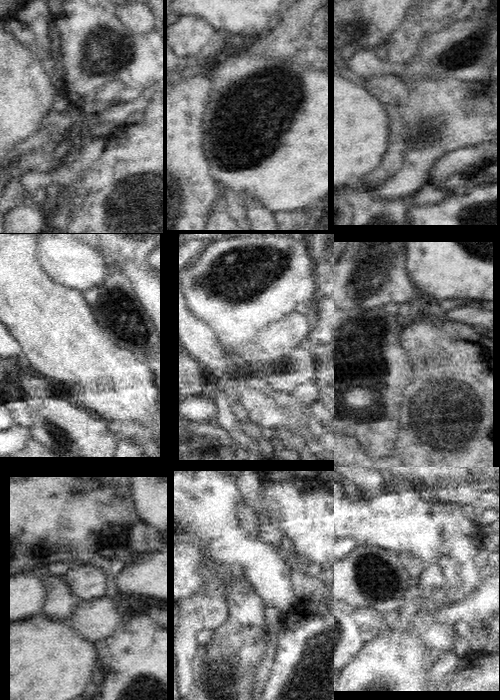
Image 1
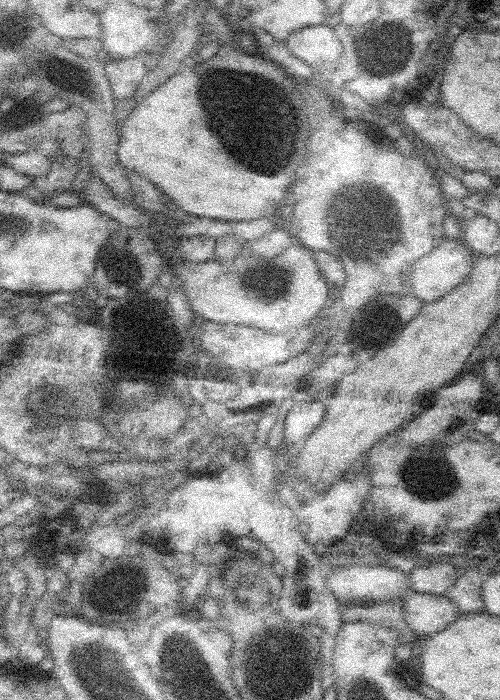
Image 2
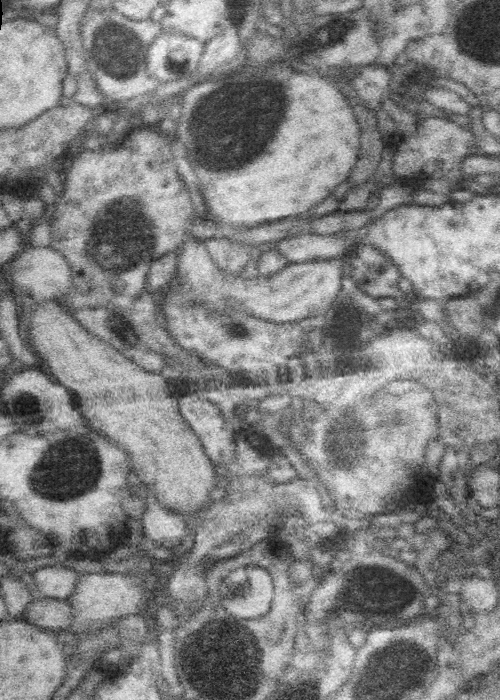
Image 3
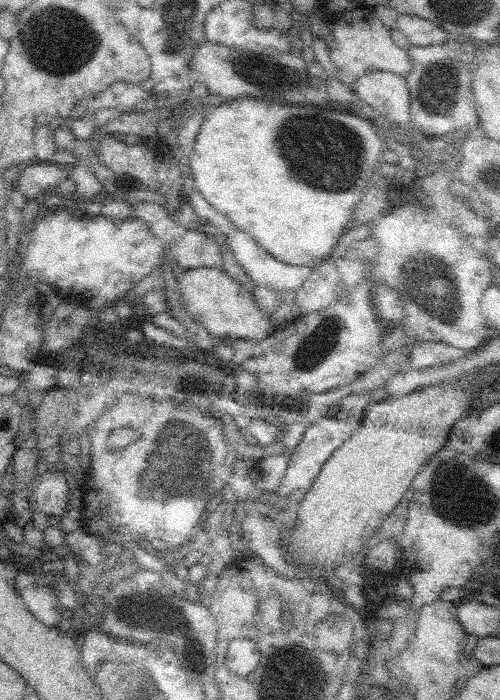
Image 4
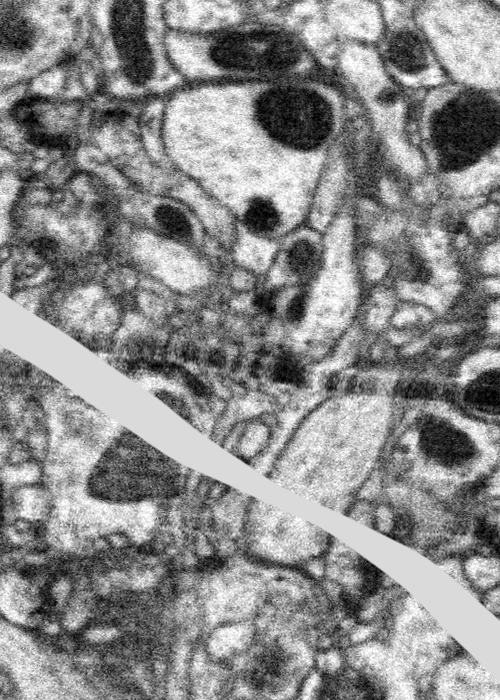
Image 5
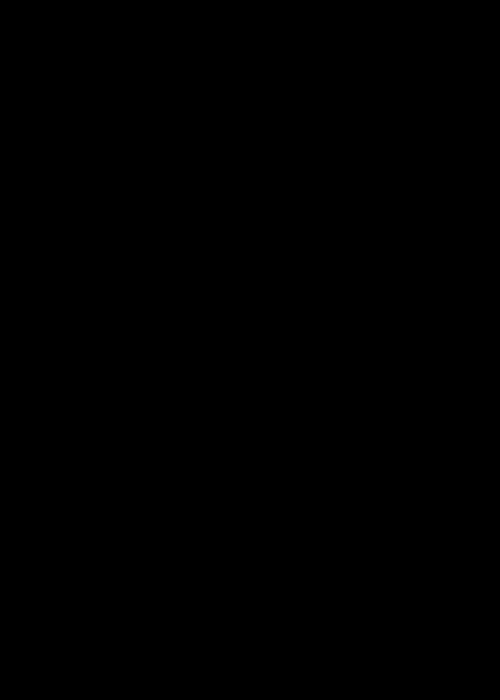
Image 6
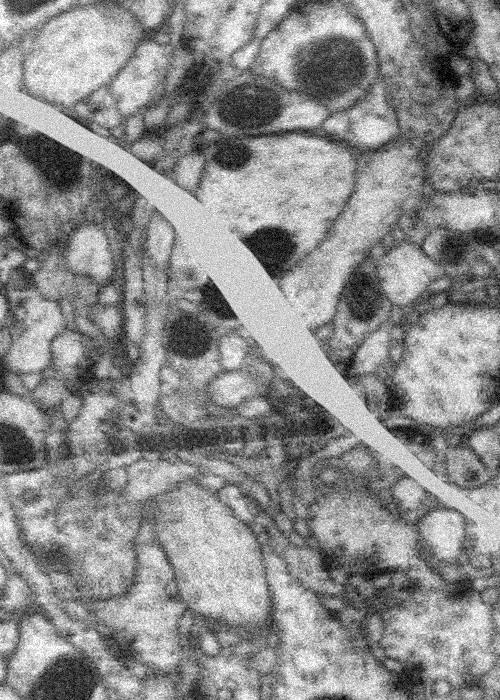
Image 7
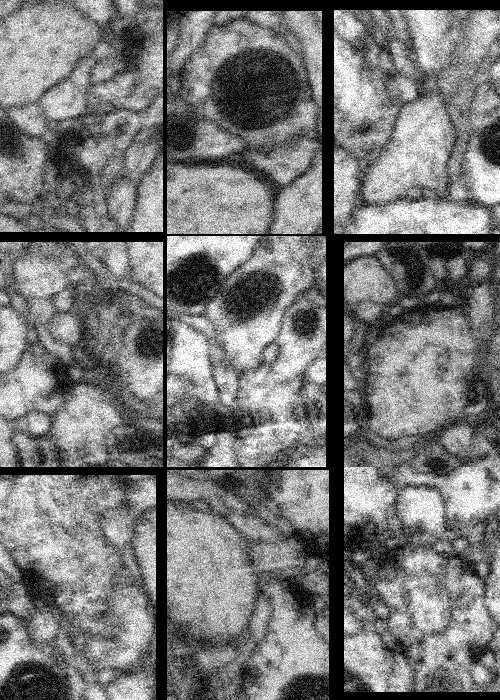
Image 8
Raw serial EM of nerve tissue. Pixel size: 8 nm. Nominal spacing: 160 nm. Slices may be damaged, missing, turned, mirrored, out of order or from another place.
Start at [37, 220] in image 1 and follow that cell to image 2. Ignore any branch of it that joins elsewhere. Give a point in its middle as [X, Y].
[481, 234]

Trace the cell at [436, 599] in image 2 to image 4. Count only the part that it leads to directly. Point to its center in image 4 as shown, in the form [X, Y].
[493, 651]

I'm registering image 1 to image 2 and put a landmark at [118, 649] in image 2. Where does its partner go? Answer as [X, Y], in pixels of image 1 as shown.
[380, 640]

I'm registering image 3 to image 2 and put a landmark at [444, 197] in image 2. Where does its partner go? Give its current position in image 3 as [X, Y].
[55, 197]

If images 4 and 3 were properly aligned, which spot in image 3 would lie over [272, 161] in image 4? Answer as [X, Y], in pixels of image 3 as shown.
[273, 139]

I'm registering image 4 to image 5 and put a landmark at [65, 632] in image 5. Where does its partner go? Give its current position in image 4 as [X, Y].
[92, 632]

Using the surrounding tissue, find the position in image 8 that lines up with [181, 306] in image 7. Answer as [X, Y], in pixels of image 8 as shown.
[150, 301]

